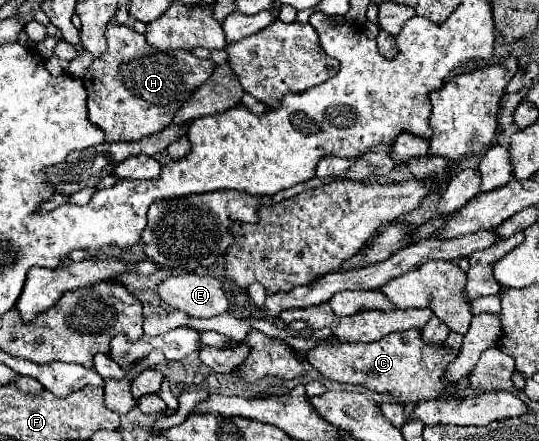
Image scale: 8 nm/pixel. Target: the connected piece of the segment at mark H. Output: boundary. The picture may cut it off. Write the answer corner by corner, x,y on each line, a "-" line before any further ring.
109,24
105,30
107,38
107,52
93,60
91,68
85,72
85,88
87,88
87,108
89,120
105,132
107,142
135,142
145,136
159,134
169,122
173,120
175,112
181,108
183,102
191,98
191,94
213,74
215,62
201,60
185,50
175,52
159,52
147,44
145,36
135,32
123,24

